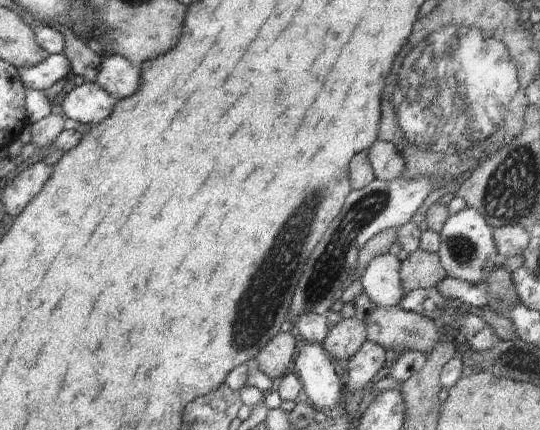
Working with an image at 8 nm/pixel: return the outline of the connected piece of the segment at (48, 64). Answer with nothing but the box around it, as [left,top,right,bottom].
[20,53,71,90]

